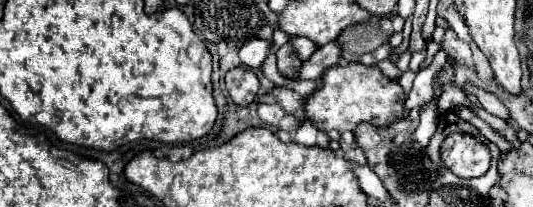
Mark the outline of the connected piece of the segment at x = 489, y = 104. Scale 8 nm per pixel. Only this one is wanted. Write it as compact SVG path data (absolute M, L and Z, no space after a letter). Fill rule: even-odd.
M465 82L465 84L461 86L461 90L463 90L465 94L473 94L478 97L479 103L487 112L509 122L509 110L494 94L481 90L473 84L469 84L469 82Z

